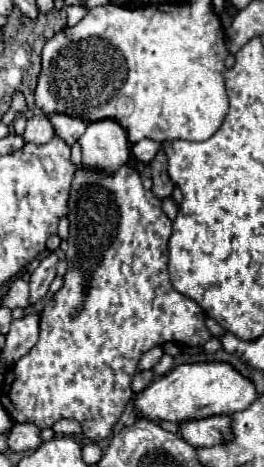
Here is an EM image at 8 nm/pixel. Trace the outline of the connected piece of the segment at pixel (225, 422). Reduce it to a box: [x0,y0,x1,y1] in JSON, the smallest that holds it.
[180,414,230,448]

